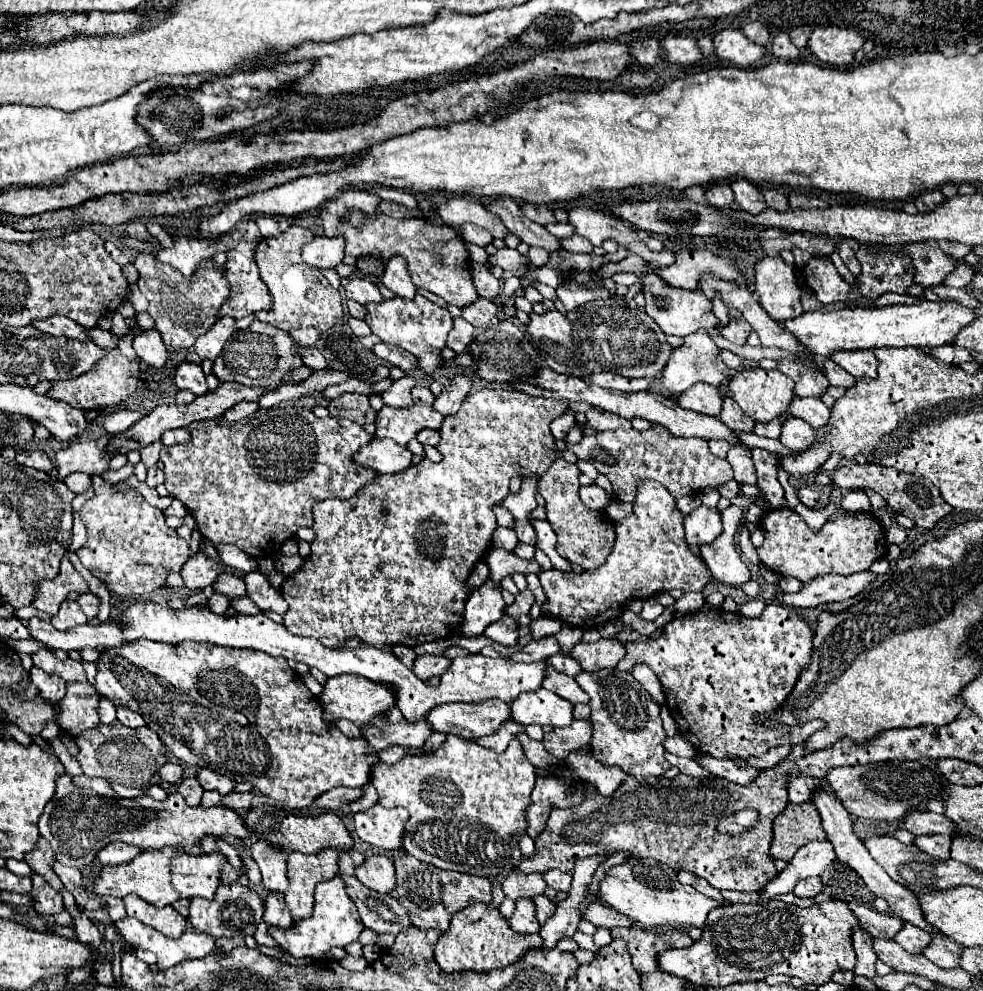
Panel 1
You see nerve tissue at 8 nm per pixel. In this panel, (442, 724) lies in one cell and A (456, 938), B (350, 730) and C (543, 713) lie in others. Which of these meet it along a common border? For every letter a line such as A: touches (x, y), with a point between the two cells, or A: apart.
A: apart
B: apart
C: touches (510, 711)

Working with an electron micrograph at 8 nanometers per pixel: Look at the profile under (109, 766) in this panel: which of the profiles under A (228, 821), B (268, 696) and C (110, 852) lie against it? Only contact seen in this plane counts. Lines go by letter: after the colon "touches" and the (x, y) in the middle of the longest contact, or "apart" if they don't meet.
A: touches (131, 797)
B: touches (158, 736)
C: apart

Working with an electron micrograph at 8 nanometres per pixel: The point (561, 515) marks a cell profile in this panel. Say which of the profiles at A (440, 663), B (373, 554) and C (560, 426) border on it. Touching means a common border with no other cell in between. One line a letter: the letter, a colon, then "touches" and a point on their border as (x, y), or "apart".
A: apart
B: touches (549, 466)
C: apart

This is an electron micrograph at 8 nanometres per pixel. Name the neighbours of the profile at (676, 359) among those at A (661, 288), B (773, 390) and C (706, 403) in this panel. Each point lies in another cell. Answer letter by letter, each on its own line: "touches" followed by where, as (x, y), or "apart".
A: touches (695, 332)
B: touches (727, 378)
C: touches (699, 382)

